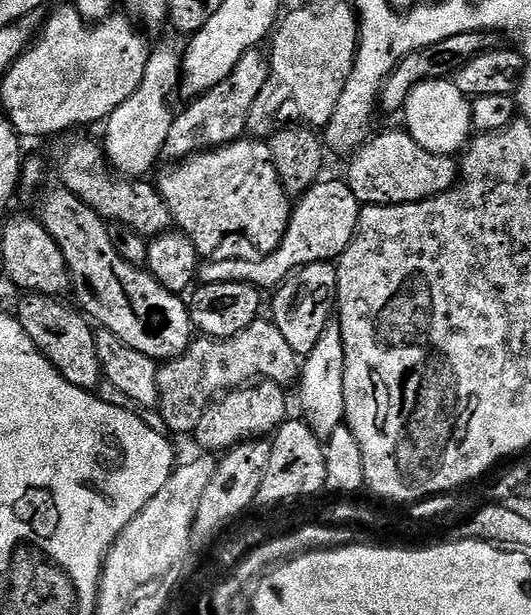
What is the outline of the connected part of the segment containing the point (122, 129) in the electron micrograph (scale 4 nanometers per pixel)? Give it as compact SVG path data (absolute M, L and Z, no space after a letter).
M163 40L159 49L152 51L147 58L145 78L132 96L105 121L107 129L103 132L101 147L108 165L120 177L143 178L147 171L163 156L165 138L169 138L169 126L175 120L176 109L171 109L171 95L177 92L183 74L184 45L175 40Z

